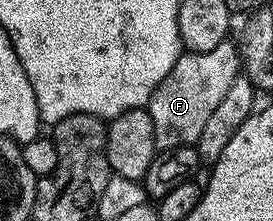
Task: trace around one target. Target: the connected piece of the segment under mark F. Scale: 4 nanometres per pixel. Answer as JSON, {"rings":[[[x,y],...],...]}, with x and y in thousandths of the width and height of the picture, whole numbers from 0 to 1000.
{"rings":[[[832,190],[758,235],[685,231],[645,281],[645,299],[630,299],[615,353],[586,371],[542,475],[564,575],[564,647],[582,674],[634,679],[722,656],[777,498],[791,498],[835,389],[850,389],[850,371],[879,339],[879,235],[850,199]]]}

